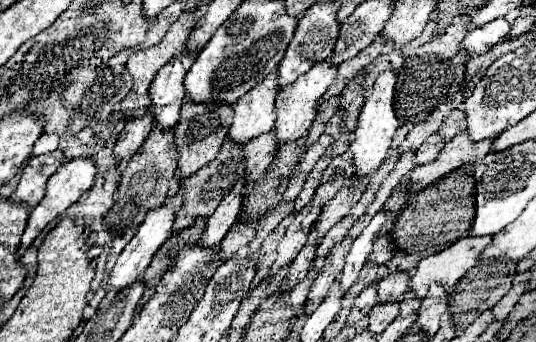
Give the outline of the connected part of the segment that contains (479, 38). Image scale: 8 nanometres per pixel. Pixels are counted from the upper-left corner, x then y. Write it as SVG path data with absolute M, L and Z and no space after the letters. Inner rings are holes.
M498 17L474 31L470 31L466 35L466 39L462 41L462 49L466 49L470 55L474 53L486 53L490 47L494 47L496 43L500 43L508 31L510 31L510 21L506 21L504 17Z

